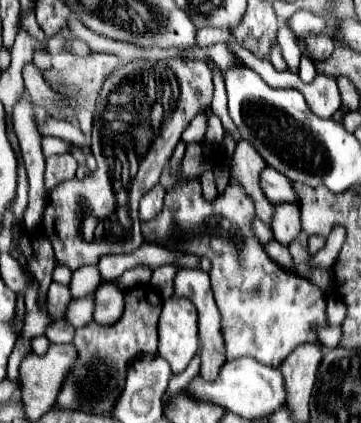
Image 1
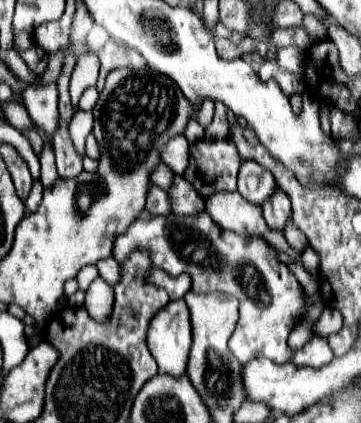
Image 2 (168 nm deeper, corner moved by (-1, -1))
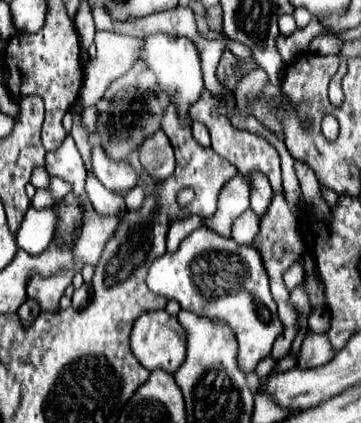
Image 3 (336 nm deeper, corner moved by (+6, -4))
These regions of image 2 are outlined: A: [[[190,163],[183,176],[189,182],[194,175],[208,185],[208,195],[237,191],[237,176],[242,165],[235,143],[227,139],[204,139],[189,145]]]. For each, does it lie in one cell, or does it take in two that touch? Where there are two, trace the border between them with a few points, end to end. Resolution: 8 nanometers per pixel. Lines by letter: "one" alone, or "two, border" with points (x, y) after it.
A: one

